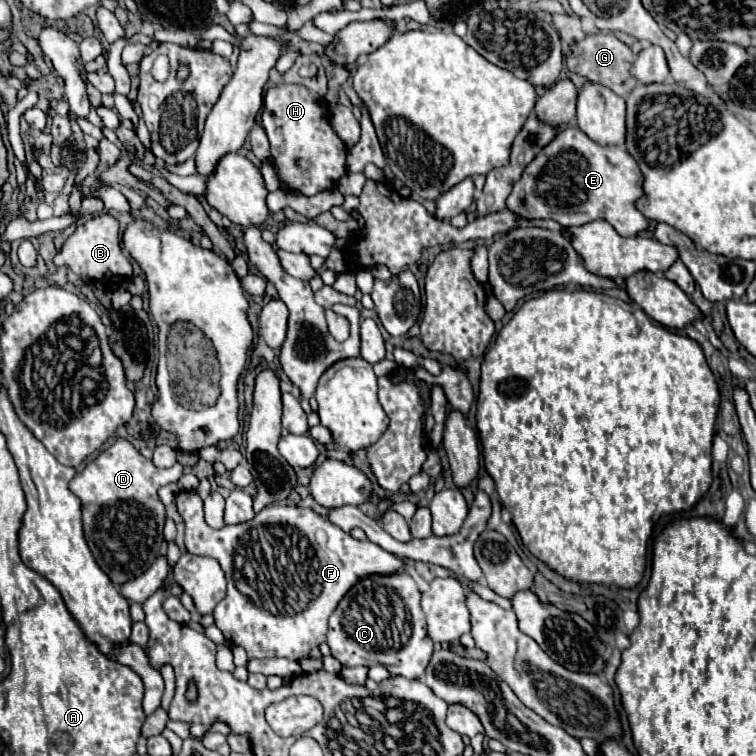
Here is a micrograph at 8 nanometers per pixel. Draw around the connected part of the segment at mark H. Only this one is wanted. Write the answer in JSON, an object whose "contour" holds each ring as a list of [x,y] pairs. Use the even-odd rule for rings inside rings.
{"contour":[[[283,85],[267,89],[263,97],[263,129],[271,141],[273,165],[285,183],[283,187],[303,195],[315,195],[335,187],[339,177],[345,175],[347,147],[333,131],[325,107],[303,85]],[[297,163],[305,163],[303,167]],[[301,169],[305,175],[301,175]]]}

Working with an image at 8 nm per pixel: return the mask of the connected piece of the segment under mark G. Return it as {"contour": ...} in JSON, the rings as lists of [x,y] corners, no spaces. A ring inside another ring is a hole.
{"contour":[[[613,33],[587,35],[579,43],[573,43],[569,47],[569,51],[565,53],[565,63],[567,63],[569,71],[587,77],[593,83],[605,85],[605,87],[609,87],[611,91],[615,91],[621,97],[627,97],[637,87],[637,81],[629,73],[633,59],[635,59],[635,55],[631,53],[631,49],[625,43],[621,43]]]}

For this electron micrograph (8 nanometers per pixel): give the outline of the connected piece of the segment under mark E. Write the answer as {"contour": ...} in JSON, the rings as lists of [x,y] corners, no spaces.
{"contour":[[[565,127],[559,135],[525,167],[521,181],[517,181],[507,197],[507,209],[523,219],[553,219],[561,225],[585,225],[595,219],[609,221],[615,231],[623,237],[633,237],[649,229],[649,219],[635,207],[637,199],[643,195],[643,173],[635,159],[625,147],[601,147],[591,141],[579,127]]]}

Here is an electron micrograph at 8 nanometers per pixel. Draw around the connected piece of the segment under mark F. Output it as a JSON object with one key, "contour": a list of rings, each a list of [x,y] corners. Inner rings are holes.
{"contour":[[[181,491],[175,499],[177,503],[177,511],[185,523],[185,547],[189,553],[193,555],[205,555],[205,557],[213,557],[219,561],[221,569],[225,571],[225,577],[227,577],[227,597],[217,605],[217,611],[213,613],[215,615],[215,625],[223,631],[225,639],[235,643],[235,645],[241,645],[245,651],[247,651],[247,657],[249,659],[263,659],[263,657],[287,657],[287,659],[293,659],[293,661],[301,661],[301,659],[309,659],[311,657],[311,649],[317,647],[319,643],[325,641],[325,635],[327,635],[327,619],[329,615],[335,611],[335,607],[339,605],[339,601],[343,599],[343,595],[347,595],[347,591],[351,587],[355,587],[355,583],[359,583],[359,579],[367,577],[367,575],[393,575],[393,573],[401,573],[405,571],[405,563],[403,559],[399,559],[397,555],[393,553],[387,553],[385,549],[381,549],[379,545],[371,543],[371,541],[359,541],[359,539],[353,539],[349,533],[345,533],[341,527],[335,527],[327,517],[321,517],[317,513],[313,513],[311,509],[305,509],[305,507],[289,507],[289,505],[271,505],[271,507],[265,507],[263,511],[257,513],[257,517],[253,517],[251,521],[247,523],[239,523],[239,525],[225,525],[223,529],[215,531],[211,529],[205,519],[203,519],[203,499],[195,493],[195,491]]]}

